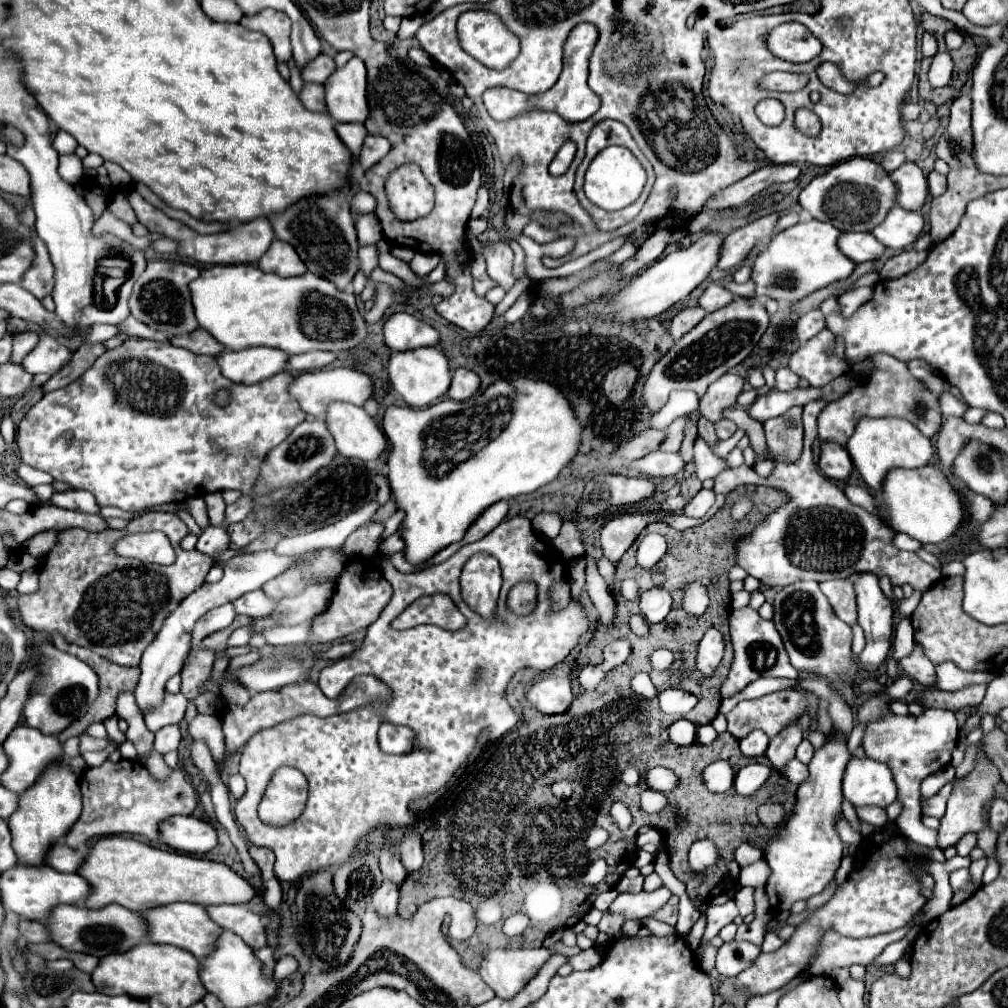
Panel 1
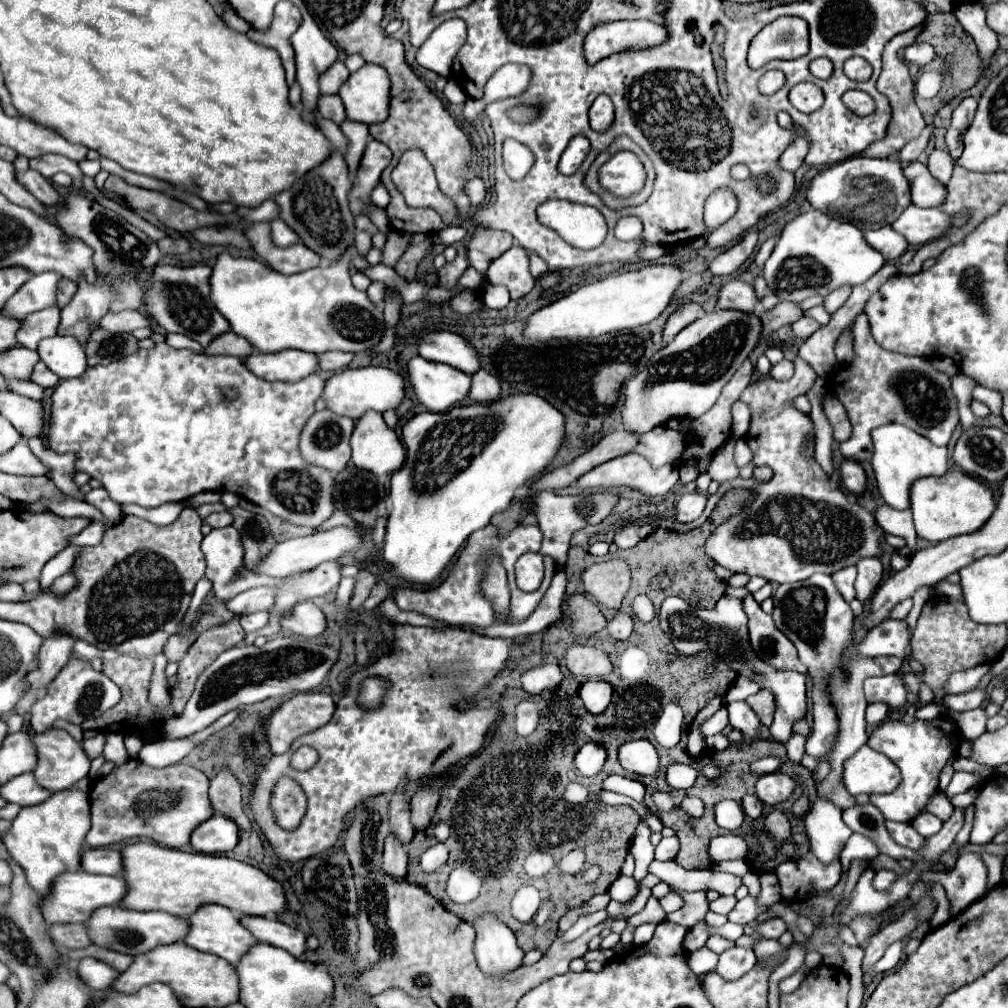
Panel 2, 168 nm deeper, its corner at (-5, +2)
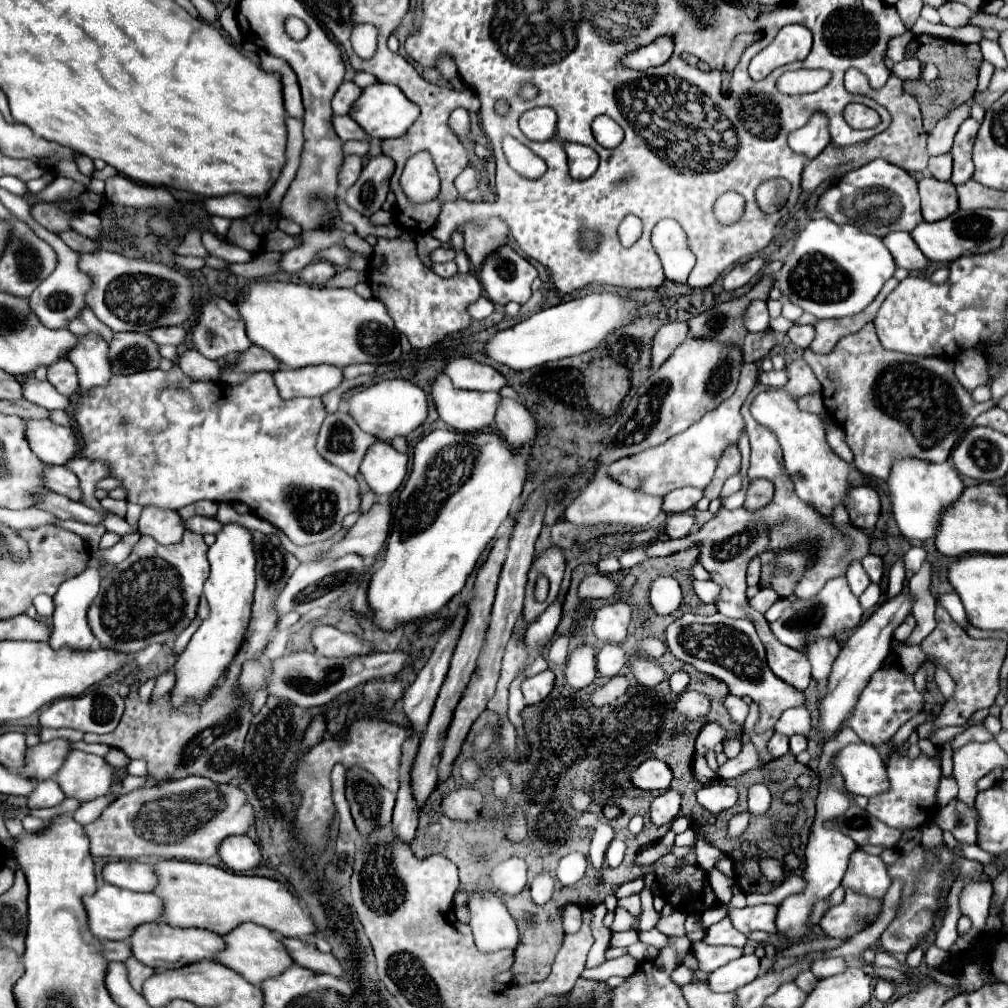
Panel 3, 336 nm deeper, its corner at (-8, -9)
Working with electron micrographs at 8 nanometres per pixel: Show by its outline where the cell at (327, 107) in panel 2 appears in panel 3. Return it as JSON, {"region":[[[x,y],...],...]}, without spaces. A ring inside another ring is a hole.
{"region":[[[335,116],[333,118],[333,126],[337,136],[347,142],[347,140],[367,140],[369,136],[365,134],[365,130],[351,118],[351,116]]]}

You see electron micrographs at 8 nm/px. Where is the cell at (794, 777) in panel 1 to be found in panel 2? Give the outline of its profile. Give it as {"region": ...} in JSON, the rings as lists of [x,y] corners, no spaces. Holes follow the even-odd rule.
{"region":[[[794,733],[794,735],[790,737],[790,741],[786,743],[788,759],[790,759],[792,763],[796,763],[796,765],[800,765],[802,757],[804,757],[804,741],[806,741],[806,737],[802,737],[802,735]]]}

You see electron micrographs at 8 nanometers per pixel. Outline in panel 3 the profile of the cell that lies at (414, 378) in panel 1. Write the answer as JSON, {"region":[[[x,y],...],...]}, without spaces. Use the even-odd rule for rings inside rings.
{"region":[[[441,374],[431,388],[433,402],[441,420],[457,432],[483,432],[495,422],[501,396],[497,392],[457,390],[451,380]]]}

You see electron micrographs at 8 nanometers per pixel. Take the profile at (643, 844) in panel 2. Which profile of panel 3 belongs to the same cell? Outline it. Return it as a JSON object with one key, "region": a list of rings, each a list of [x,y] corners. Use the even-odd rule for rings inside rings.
{"region":[[[643,889],[639,896],[641,898],[642,914],[640,917],[638,931],[649,931],[655,928],[660,914],[653,907],[654,896],[648,889]]]}

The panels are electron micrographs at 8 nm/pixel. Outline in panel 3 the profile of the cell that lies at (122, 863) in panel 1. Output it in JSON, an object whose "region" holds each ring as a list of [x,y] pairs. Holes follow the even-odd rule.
{"region":[[[161,860],[155,864],[155,872],[159,876],[159,888],[155,894],[165,900],[163,920],[169,924],[183,928],[205,928],[221,936],[229,934],[243,922],[261,924],[285,938],[301,938],[317,932],[311,916],[303,912],[299,900],[279,880],[179,860]]]}

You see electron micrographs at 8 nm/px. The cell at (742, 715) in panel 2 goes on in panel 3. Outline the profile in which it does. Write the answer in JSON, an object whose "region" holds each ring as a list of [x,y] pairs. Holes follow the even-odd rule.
{"region":[[[727,694],[725,696],[725,708],[727,712],[731,714],[731,718],[737,722],[737,724],[743,724],[745,718],[747,718],[747,712],[749,712],[749,706],[739,698],[739,696],[733,696],[733,694]]]}

